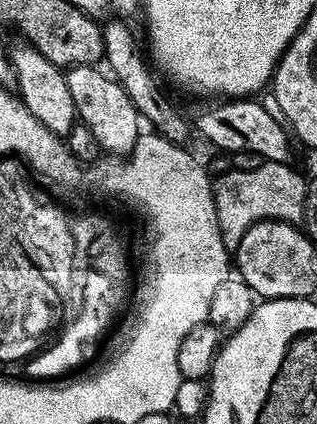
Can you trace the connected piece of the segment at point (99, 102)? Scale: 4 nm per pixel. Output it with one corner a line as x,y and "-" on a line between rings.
79,65
72,66
66,71
67,83
69,84
69,90
73,94
73,100
76,108
79,112
78,119
93,132
93,136
97,137
100,151
103,151
106,155
112,157
126,157
130,155
132,149
134,149
137,139
141,133
141,117
136,110
132,100
130,100
125,89
120,83
111,77
108,73
104,74
97,70
98,67
94,65

